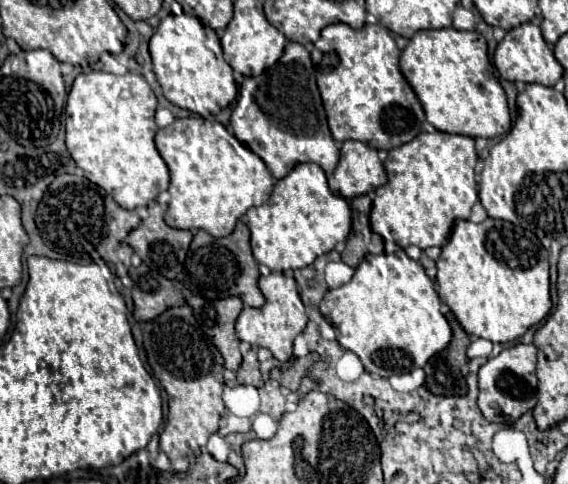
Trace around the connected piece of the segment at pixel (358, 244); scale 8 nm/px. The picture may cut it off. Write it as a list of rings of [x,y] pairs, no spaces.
[[[369,195],[355,197],[351,201],[351,211],[353,211],[352,228],[347,237],[347,247],[341,253],[341,259],[347,265],[357,267],[366,254],[382,253],[384,242],[382,237],[374,233],[370,227],[371,199]]]

